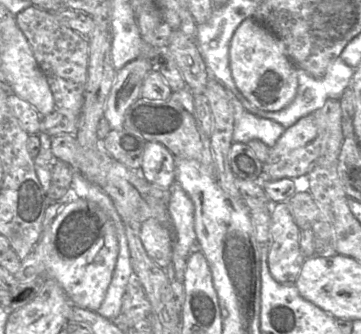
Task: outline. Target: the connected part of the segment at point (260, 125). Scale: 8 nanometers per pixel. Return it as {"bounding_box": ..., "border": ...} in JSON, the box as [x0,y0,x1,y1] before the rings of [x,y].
{"bounding_box":[233,110,285,148],"border":[[[245,110],[235,123],[233,142],[249,143],[253,139],[259,139],[272,148],[285,130],[280,123],[258,117]]]}

